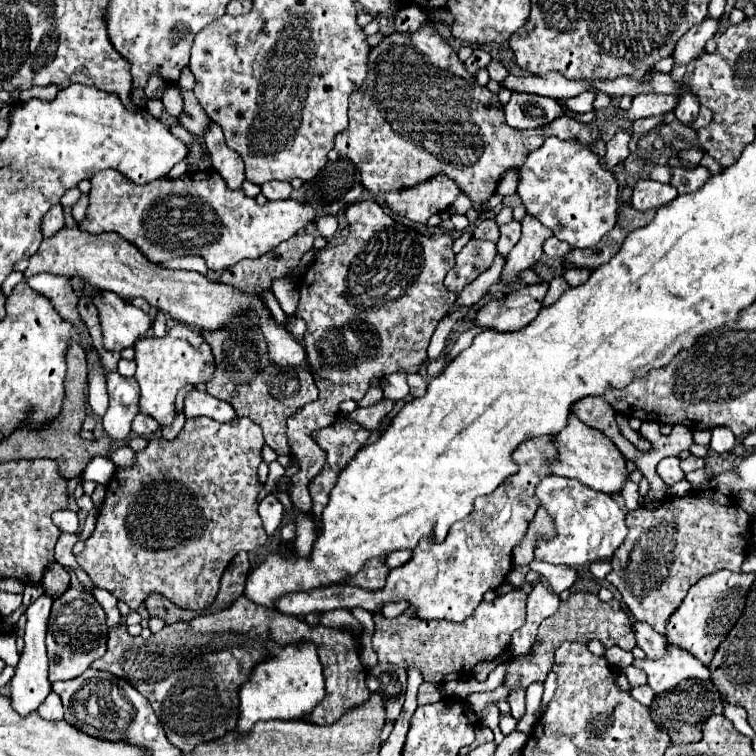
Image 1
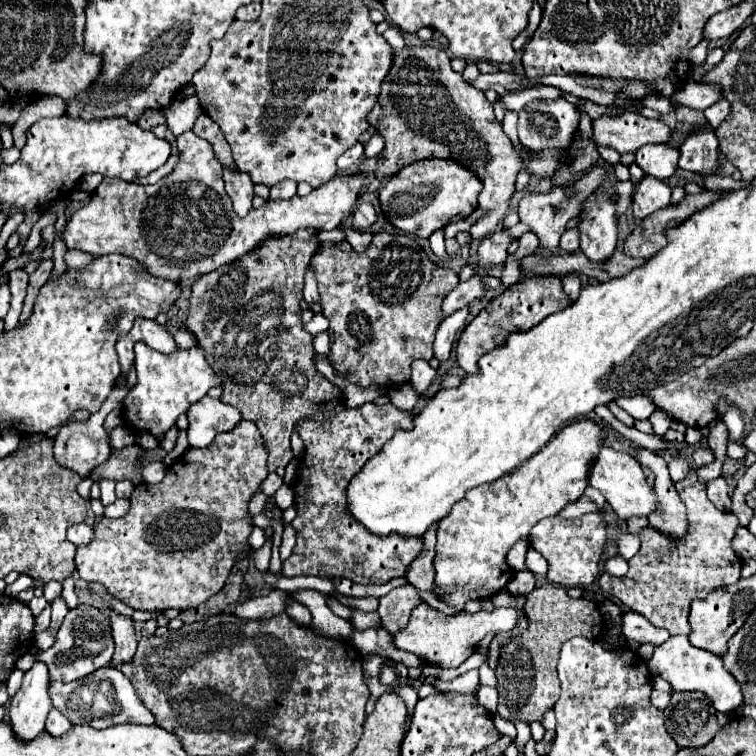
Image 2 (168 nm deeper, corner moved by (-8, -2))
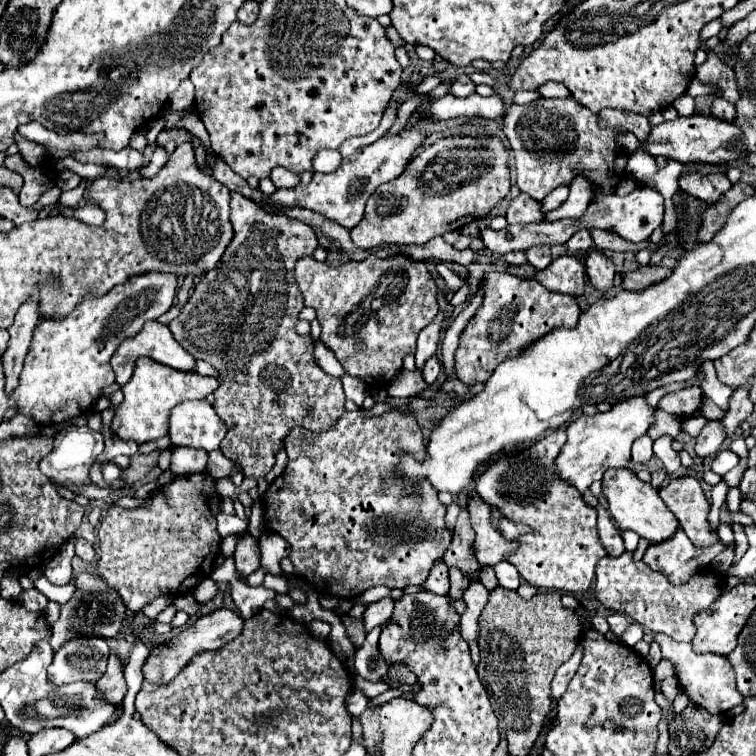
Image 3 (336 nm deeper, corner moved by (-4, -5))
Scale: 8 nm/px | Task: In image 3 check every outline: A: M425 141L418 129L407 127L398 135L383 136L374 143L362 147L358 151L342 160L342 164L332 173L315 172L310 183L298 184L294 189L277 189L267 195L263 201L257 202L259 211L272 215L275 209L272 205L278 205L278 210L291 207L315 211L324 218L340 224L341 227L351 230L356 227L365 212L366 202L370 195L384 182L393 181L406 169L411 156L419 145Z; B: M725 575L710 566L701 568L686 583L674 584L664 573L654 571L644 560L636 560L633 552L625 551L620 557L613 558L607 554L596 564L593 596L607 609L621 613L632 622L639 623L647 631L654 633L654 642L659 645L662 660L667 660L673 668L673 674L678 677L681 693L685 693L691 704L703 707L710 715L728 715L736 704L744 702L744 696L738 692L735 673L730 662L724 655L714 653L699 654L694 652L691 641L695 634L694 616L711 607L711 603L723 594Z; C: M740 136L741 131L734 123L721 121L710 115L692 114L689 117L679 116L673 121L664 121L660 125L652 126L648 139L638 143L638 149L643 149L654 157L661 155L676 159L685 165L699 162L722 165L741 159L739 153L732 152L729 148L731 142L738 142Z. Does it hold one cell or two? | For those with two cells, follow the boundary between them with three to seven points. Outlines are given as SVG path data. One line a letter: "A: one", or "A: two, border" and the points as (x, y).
A: one
B: two, border (654, 633), (657, 631), (663, 632), (678, 641), (690, 643)
C: one

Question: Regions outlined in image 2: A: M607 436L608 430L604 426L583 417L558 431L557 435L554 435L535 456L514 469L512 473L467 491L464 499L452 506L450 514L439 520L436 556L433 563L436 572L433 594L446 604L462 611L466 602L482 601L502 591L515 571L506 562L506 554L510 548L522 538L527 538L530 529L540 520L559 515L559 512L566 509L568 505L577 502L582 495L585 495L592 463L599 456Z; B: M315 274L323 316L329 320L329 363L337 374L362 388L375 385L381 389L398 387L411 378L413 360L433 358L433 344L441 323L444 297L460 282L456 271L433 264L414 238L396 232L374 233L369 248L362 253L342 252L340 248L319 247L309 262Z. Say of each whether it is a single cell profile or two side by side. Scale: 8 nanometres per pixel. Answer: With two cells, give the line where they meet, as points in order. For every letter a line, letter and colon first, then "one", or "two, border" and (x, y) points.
A: one
B: one

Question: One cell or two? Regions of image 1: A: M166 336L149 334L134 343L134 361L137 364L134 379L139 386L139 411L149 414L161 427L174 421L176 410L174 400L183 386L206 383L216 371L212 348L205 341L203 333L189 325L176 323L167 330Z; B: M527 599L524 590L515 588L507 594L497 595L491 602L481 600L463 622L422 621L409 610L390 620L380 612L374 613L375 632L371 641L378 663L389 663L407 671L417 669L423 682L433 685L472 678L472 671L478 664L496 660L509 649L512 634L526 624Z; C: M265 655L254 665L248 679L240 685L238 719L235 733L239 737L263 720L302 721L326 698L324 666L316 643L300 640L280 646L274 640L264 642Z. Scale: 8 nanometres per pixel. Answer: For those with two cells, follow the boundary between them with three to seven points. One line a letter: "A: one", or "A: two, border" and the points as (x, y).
A: one
B: one
C: one

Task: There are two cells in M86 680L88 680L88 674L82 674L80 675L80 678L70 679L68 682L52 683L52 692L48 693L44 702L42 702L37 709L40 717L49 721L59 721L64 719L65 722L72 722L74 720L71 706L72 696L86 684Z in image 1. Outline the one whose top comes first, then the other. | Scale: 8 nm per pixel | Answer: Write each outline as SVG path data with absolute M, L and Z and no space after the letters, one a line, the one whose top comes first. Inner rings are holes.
M88 674L80 675L80 678L74 678L68 680L68 682L54 682L52 683L52 691L56 692L56 695L60 695L63 705L63 719L65 722L72 722L74 720L74 714L72 713L71 700L72 696L86 684L88 680Z
M56 692L48 693L46 699L37 709L41 718L49 721L59 721L63 719L65 711L63 711L62 700Z

